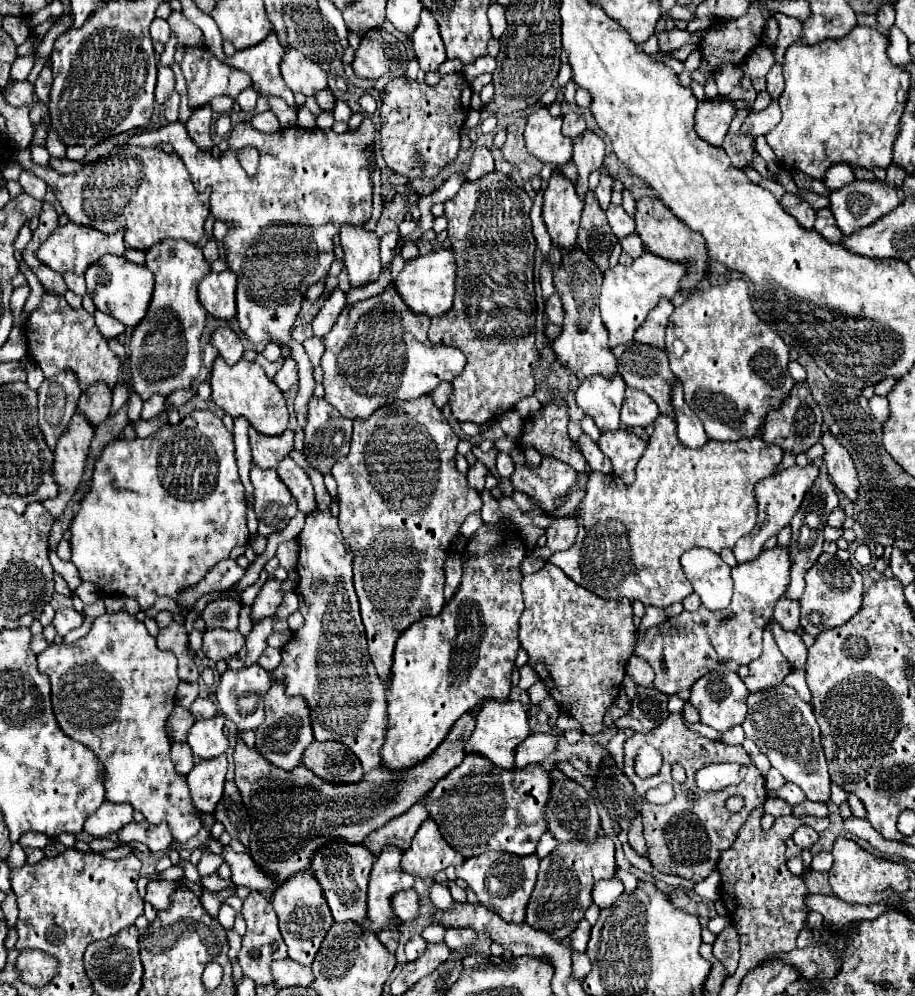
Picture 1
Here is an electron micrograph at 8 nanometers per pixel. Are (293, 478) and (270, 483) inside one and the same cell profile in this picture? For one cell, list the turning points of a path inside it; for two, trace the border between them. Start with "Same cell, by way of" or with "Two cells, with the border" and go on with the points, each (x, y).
Two cells, with the border (277, 469), (278, 476), (280, 476), (282, 482), (284, 482), (284, 484), (288, 486), (288, 490), (290, 490), (292, 496), (296, 499), (299, 511)

